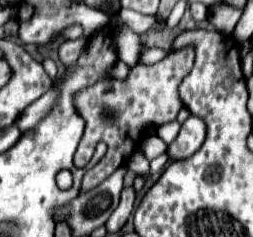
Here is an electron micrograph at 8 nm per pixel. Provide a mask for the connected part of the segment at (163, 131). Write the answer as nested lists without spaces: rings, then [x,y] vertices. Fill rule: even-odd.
[[[167,122],[167,124],[163,124],[163,126],[159,126],[157,128],[157,136],[163,140],[163,142],[171,142],[175,136],[177,136],[177,132],[179,132],[179,122]]]

